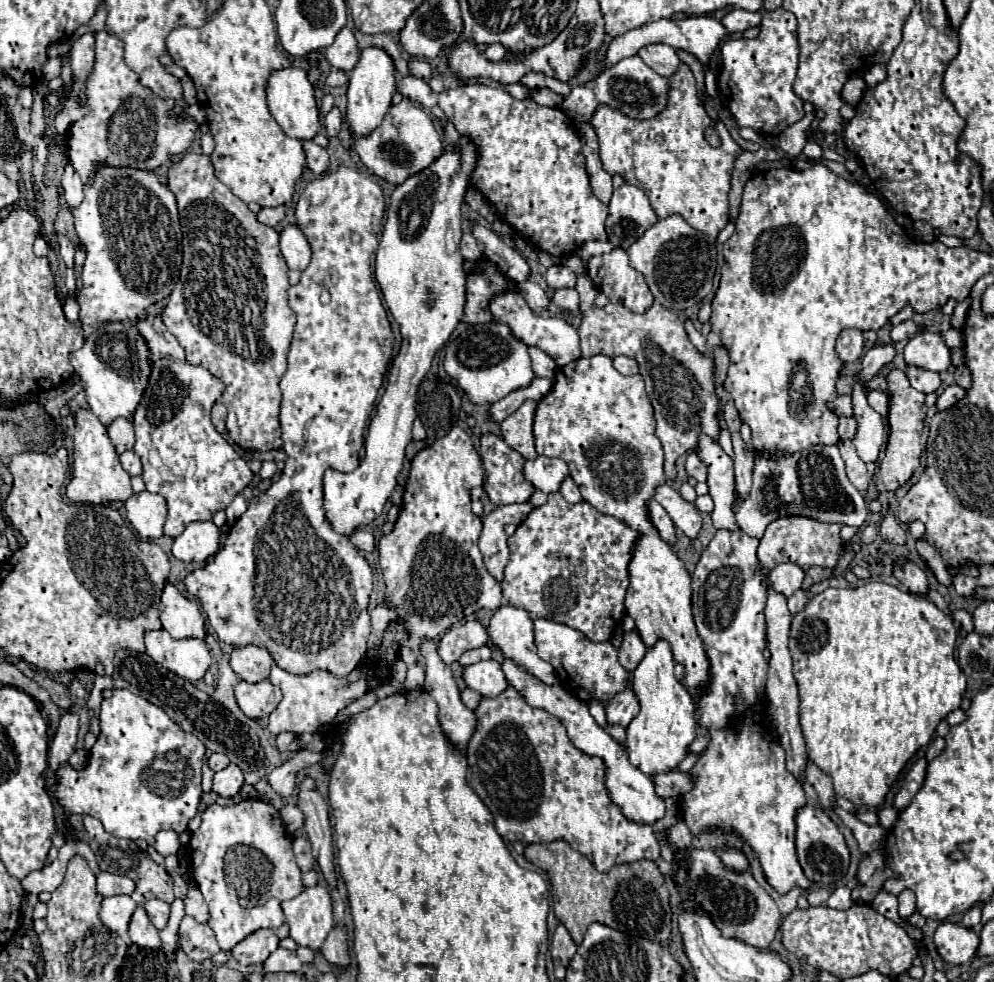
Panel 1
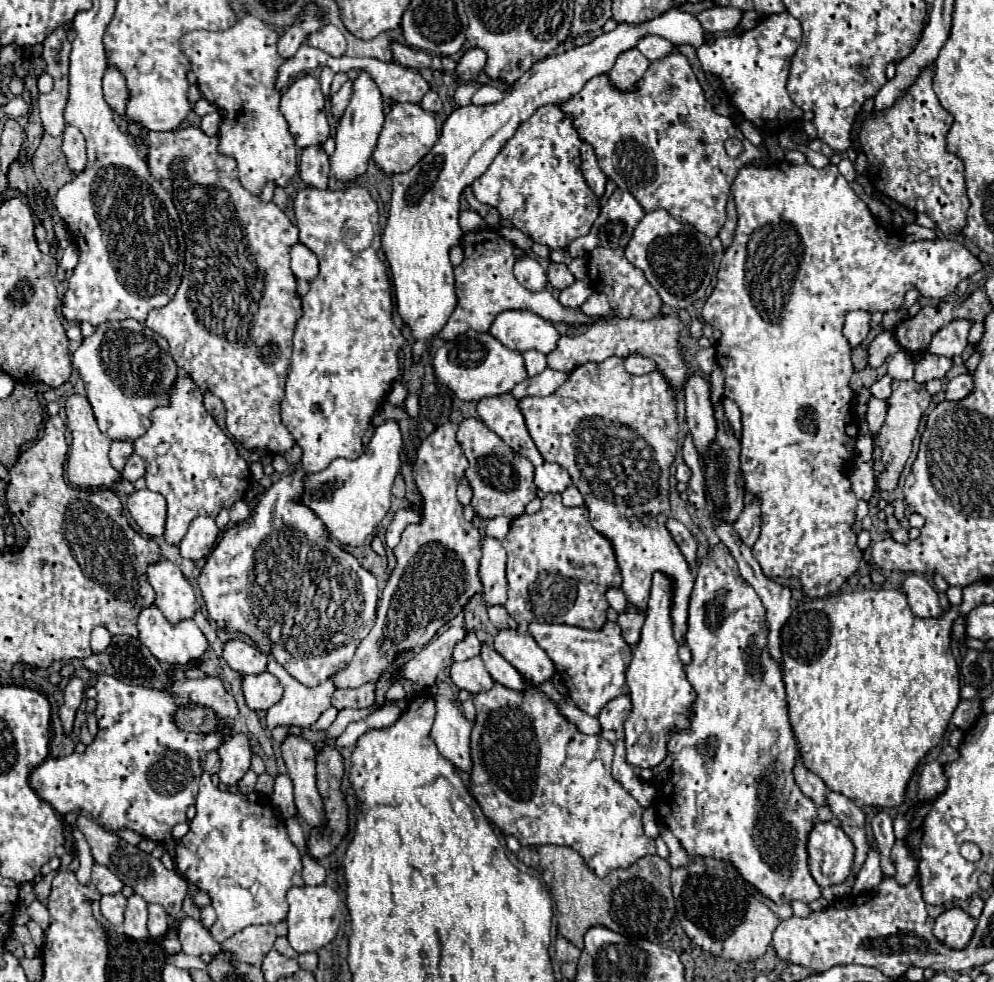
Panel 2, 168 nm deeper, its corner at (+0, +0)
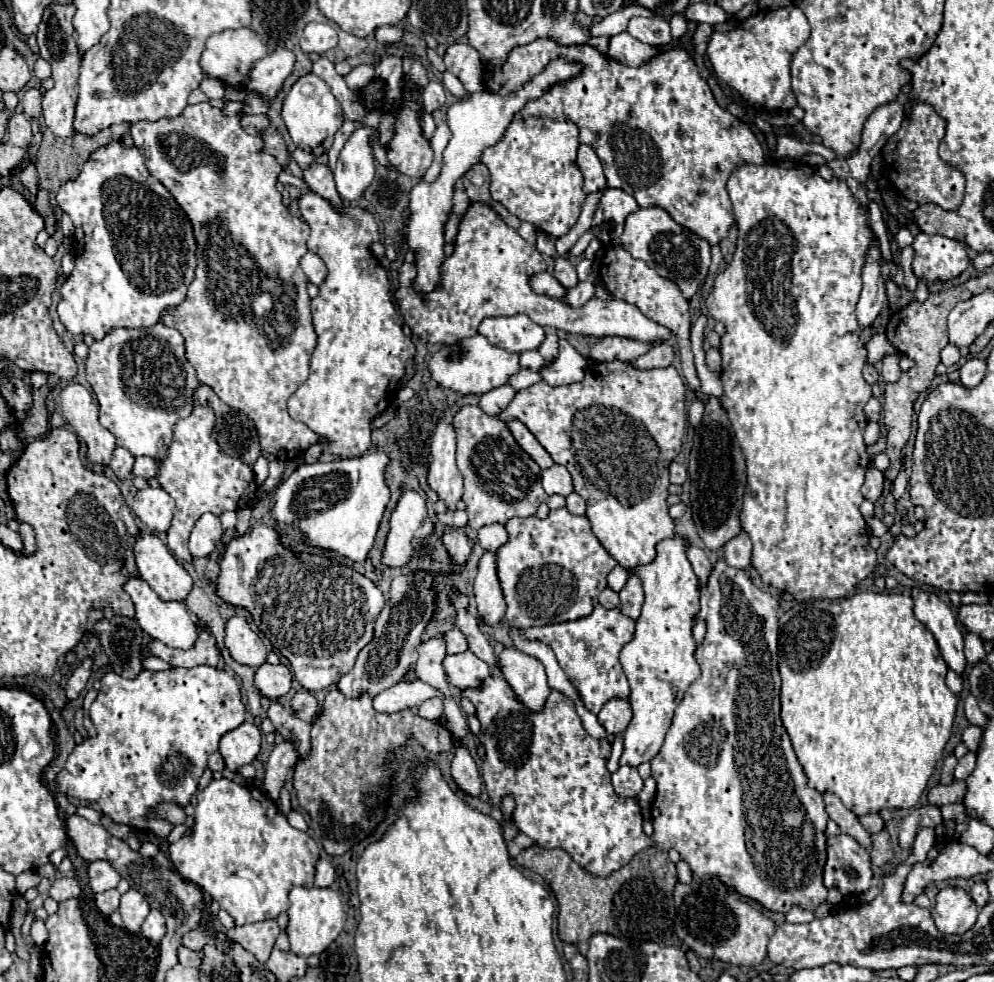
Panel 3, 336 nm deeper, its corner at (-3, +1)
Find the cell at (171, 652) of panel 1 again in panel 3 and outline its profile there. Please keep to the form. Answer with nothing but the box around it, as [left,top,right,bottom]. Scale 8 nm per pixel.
[125,579,199,649]

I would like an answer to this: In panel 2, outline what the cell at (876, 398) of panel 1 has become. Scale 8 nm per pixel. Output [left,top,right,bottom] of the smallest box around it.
[870,374,892,400]

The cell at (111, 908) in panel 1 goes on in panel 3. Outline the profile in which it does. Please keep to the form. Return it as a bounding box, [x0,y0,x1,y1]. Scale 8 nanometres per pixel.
[95,889,121,915]

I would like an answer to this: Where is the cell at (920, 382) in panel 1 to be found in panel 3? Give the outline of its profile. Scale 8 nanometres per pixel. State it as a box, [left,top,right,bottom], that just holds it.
[941,345,959,367]

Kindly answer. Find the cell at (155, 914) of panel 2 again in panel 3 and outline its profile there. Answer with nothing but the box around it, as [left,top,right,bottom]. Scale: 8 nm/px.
[141,909,167,943]

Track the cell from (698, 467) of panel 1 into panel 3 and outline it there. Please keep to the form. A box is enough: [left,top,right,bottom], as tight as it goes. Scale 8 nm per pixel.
[669,463,687,485]

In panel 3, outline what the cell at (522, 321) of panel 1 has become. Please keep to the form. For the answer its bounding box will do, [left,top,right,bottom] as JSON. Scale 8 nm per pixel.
[479,313,545,353]

